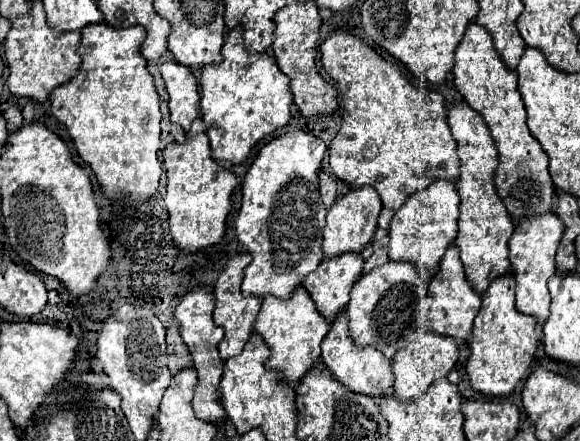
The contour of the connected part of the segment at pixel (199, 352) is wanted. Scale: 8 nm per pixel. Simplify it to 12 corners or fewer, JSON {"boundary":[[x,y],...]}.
{"boundary":[[206,288],[190,290],[176,308],[180,336],[198,372],[194,412],[202,422],[228,418],[218,342]]}

